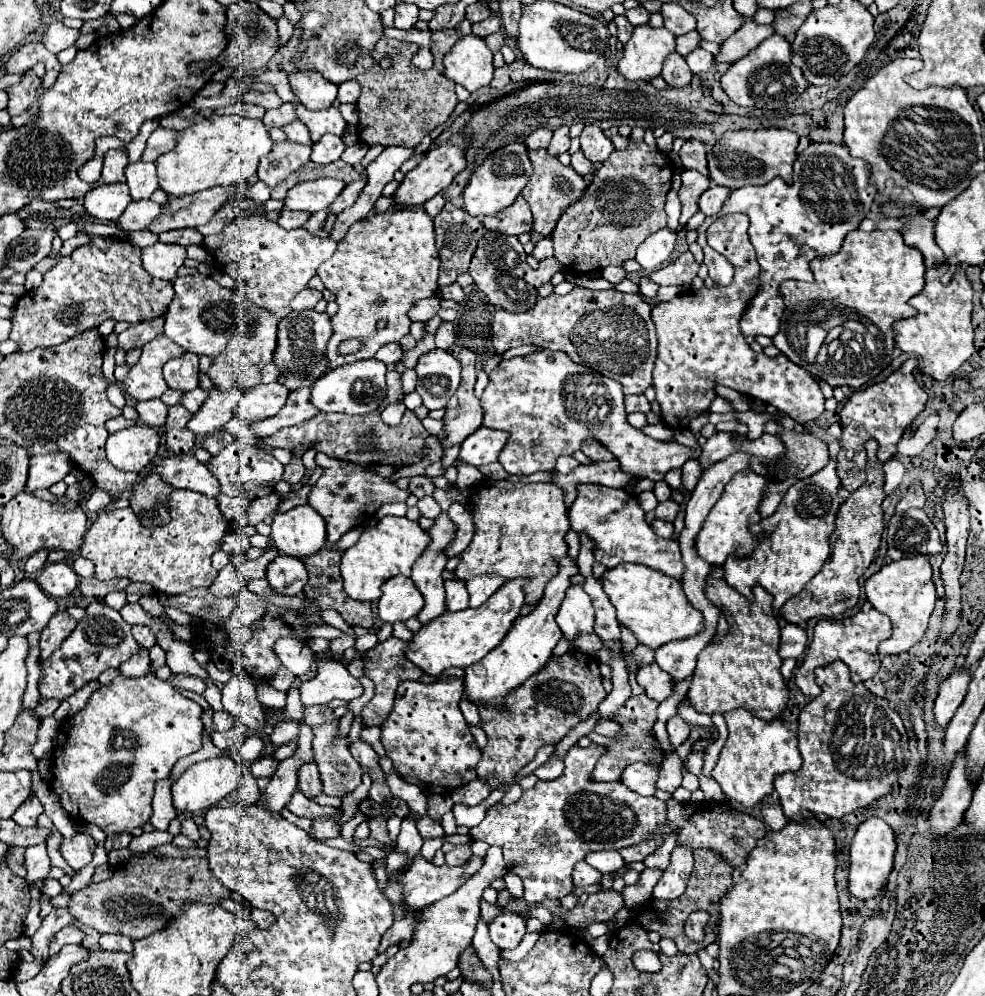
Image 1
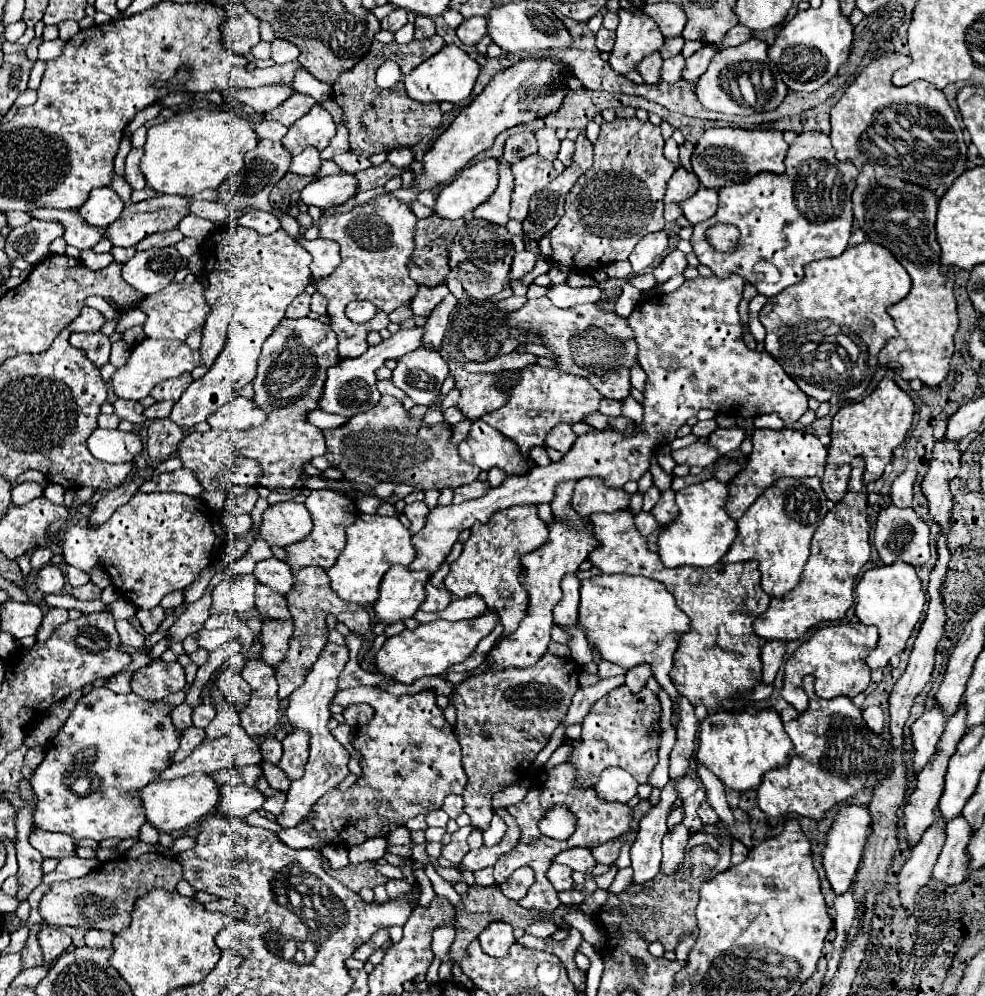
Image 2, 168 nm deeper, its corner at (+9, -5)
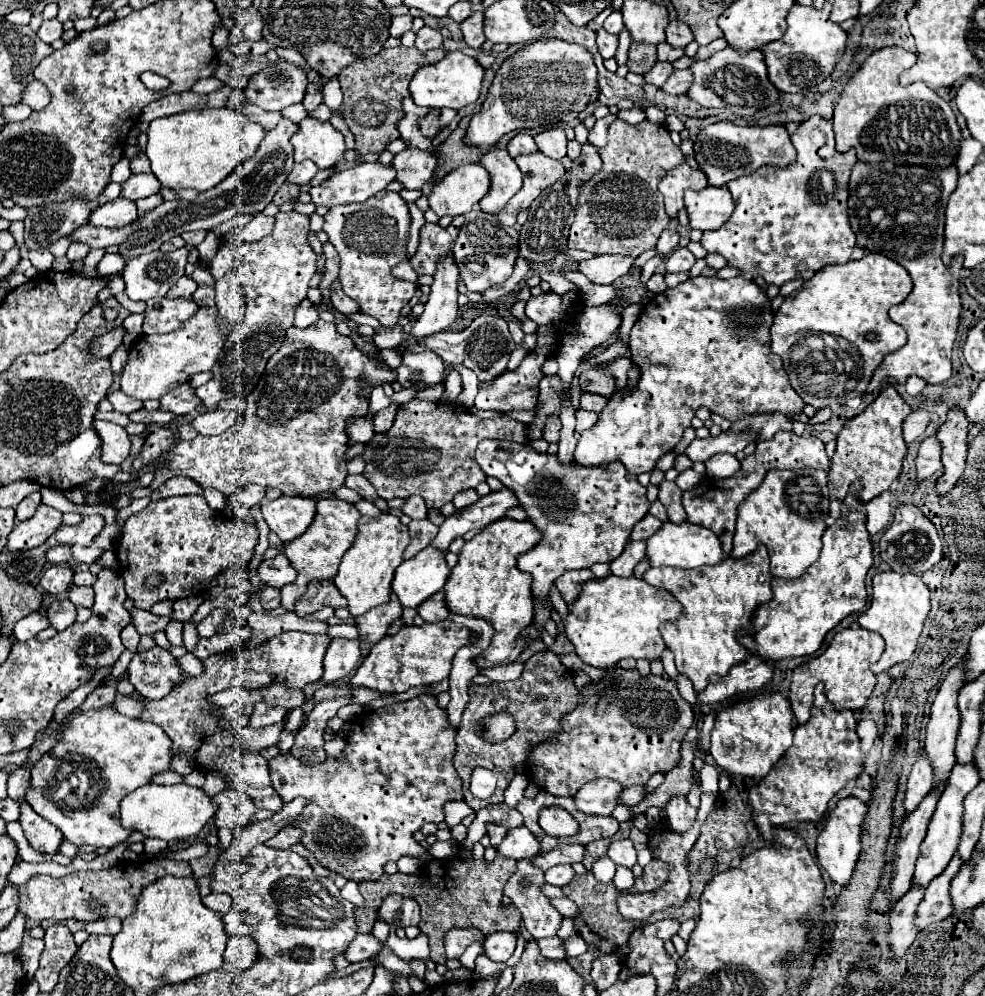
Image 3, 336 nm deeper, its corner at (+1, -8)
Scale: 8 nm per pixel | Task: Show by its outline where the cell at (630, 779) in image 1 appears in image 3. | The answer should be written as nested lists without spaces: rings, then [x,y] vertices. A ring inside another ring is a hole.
[[[595,779],[577,791],[573,801],[575,807],[587,815],[611,815],[621,789],[613,779]]]

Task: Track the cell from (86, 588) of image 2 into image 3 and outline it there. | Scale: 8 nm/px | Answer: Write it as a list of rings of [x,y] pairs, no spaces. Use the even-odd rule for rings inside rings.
[[[71,587],[67,597],[77,605],[77,607],[93,607],[93,587]]]

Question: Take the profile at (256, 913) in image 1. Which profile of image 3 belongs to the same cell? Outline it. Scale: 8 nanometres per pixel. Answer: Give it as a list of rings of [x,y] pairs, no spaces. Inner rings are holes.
[[[209,893],[203,897],[203,903],[209,907],[209,909],[215,909],[219,913],[227,913],[231,909],[231,903],[233,899],[229,895],[223,895],[223,893]]]

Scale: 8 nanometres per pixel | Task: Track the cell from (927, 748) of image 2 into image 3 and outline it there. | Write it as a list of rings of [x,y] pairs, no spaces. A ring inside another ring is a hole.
[[[919,755],[909,779],[907,779],[907,793],[903,799],[903,809],[905,815],[909,815],[911,811],[917,809],[917,805],[921,803],[921,799],[933,789],[933,771],[931,771],[931,763],[927,763],[927,755]]]

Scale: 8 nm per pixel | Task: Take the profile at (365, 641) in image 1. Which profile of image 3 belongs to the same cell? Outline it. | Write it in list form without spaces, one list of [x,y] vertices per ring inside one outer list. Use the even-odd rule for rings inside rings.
[[[257,611],[249,615],[249,625],[253,629],[253,639],[247,641],[247,647],[255,647],[261,645],[263,641],[267,641],[269,637],[275,637],[279,633],[285,631],[307,631],[307,633],[327,633],[327,623],[323,621],[305,621],[301,617],[297,617],[295,613],[285,613],[285,615],[277,615],[271,617],[267,611]]]

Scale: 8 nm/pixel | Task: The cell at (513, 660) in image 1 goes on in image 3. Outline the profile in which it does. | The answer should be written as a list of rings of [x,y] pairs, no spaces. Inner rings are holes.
[[[485,439],[483,443],[479,443],[475,459],[485,471],[485,475],[499,479],[509,491],[513,491],[513,495],[519,501],[519,507],[523,507],[527,513],[527,521],[531,521],[543,533],[541,541],[531,551],[523,553],[517,559],[517,567],[525,573],[531,573],[535,579],[533,581],[533,591],[537,593],[535,595],[535,621],[525,631],[527,639],[533,641],[539,637],[537,627],[545,625],[545,621],[551,617],[551,609],[547,605],[549,595],[545,593],[555,583],[555,579],[563,575],[563,571],[567,569],[589,569],[595,563],[609,563],[617,559],[629,541],[629,533],[633,525],[649,513],[651,501],[647,499],[647,489],[637,481],[635,475],[629,475],[623,463],[605,463],[599,467],[583,467],[579,463],[571,463],[571,467],[565,467],[557,459],[557,455],[537,453],[529,445],[503,443],[495,439]],[[541,481],[543,481],[543,489],[531,489]]]

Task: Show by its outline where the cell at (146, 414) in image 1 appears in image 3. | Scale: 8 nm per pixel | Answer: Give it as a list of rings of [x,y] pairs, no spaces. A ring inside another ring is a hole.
[[[113,391],[113,393],[109,393],[109,395],[107,395],[107,399],[111,401],[111,405],[113,405],[113,409],[115,409],[115,411],[125,413],[125,415],[129,415],[129,413],[133,413],[133,411],[137,411],[137,409],[141,409],[141,407],[143,407],[143,403],[141,403],[141,401],[131,399],[131,397],[129,397],[129,395],[125,395],[123,391]]]

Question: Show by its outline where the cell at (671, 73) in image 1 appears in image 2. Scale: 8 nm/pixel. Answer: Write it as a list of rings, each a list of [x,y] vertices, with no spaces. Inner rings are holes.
[[[653,52],[651,56],[647,56],[647,60],[643,60],[643,64],[639,64],[637,70],[647,84],[659,84],[661,82],[661,66],[663,66],[661,54]]]

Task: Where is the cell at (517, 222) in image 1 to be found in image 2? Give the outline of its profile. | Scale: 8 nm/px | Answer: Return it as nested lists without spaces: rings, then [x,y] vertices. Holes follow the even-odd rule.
[[[505,160],[501,162],[501,174],[499,174],[499,186],[491,200],[487,204],[481,204],[481,208],[475,208],[473,216],[505,226],[509,222],[509,210],[511,210],[511,194],[513,194],[513,176],[509,170],[509,164]]]

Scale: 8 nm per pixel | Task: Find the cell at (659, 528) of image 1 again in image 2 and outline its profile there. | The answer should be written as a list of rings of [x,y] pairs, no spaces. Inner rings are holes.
[[[639,512],[639,514],[635,516],[635,526],[637,526],[637,530],[639,530],[643,536],[649,536],[649,534],[657,532],[657,528],[659,528],[659,524],[655,522],[655,518],[653,518],[649,512]]]

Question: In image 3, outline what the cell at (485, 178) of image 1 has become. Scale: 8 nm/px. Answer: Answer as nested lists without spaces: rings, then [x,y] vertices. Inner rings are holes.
[[[469,163],[453,169],[445,177],[433,183],[433,191],[427,197],[429,207],[439,215],[463,215],[473,209],[475,203],[489,191],[489,175],[483,165]]]

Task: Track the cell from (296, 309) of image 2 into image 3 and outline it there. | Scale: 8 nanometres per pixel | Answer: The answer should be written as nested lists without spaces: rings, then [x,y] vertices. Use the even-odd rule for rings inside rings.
[[[303,299],[303,303],[299,303],[299,307],[295,311],[295,327],[301,327],[301,329],[311,327],[317,319],[319,319],[317,307],[309,299]]]

